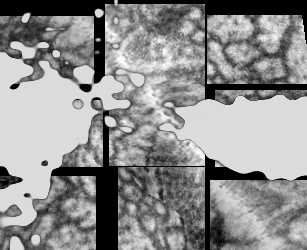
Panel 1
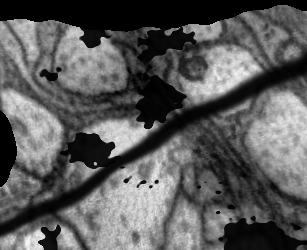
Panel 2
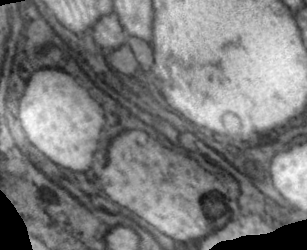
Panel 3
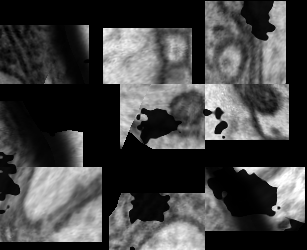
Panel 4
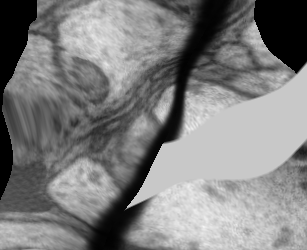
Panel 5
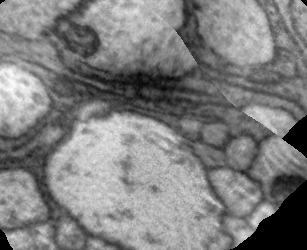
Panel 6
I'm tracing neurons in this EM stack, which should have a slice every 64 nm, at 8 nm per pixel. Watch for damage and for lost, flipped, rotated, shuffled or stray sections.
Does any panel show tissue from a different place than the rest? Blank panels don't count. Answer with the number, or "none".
1

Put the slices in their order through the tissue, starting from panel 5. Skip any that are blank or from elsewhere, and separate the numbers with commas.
5, 6, 4, 3, 2

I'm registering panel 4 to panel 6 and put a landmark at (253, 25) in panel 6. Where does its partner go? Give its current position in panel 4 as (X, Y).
(158, 249)

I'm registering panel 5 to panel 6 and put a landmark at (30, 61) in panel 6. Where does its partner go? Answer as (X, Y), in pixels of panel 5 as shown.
(67, 149)

